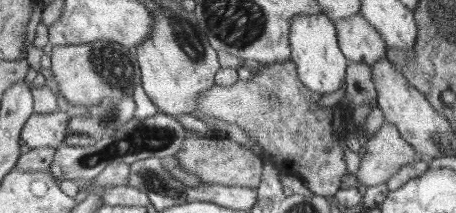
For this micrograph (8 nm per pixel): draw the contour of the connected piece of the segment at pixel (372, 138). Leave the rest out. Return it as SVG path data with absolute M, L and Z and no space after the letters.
M384 122L379 130L367 137L354 175L363 186L377 186L389 180L401 165L417 158L416 148L401 138L395 126Z

